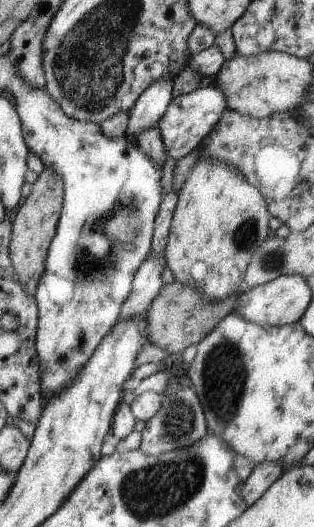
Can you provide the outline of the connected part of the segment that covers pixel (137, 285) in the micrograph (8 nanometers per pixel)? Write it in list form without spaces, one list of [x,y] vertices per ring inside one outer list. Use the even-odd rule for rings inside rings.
[[[163,255],[157,258],[147,258],[136,273],[132,282],[132,292],[128,300],[124,302],[120,312],[120,320],[144,315],[151,304],[155,303],[156,296],[163,288],[164,282],[161,272],[165,270]]]

